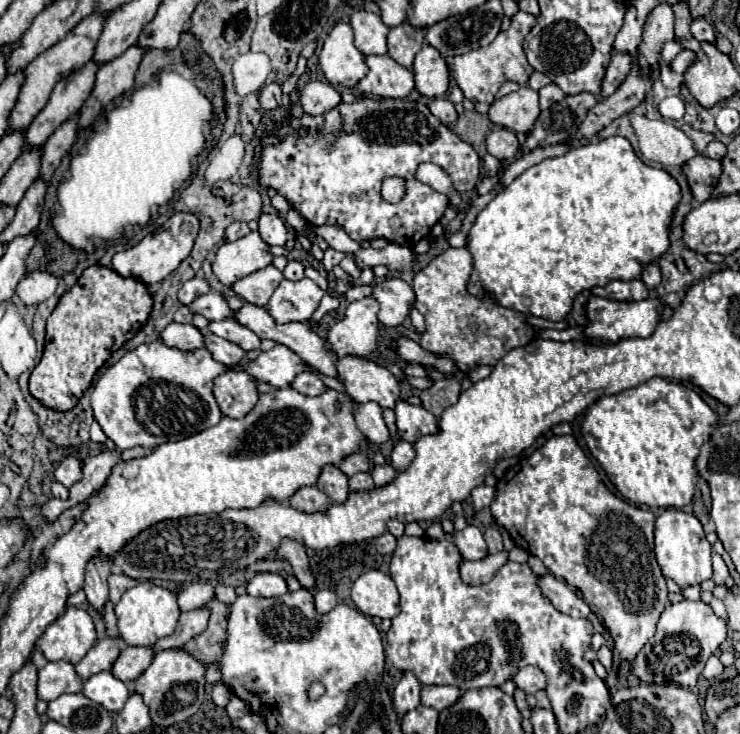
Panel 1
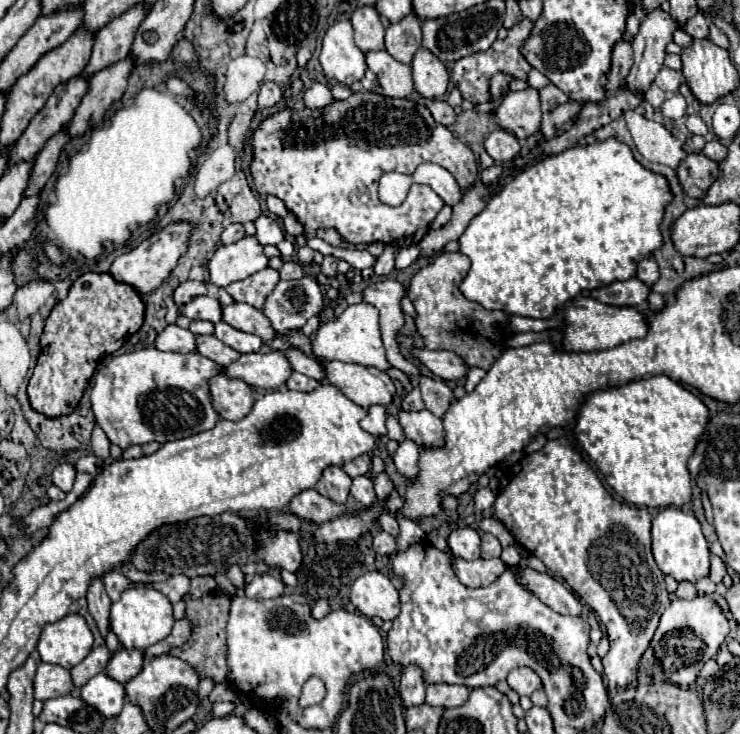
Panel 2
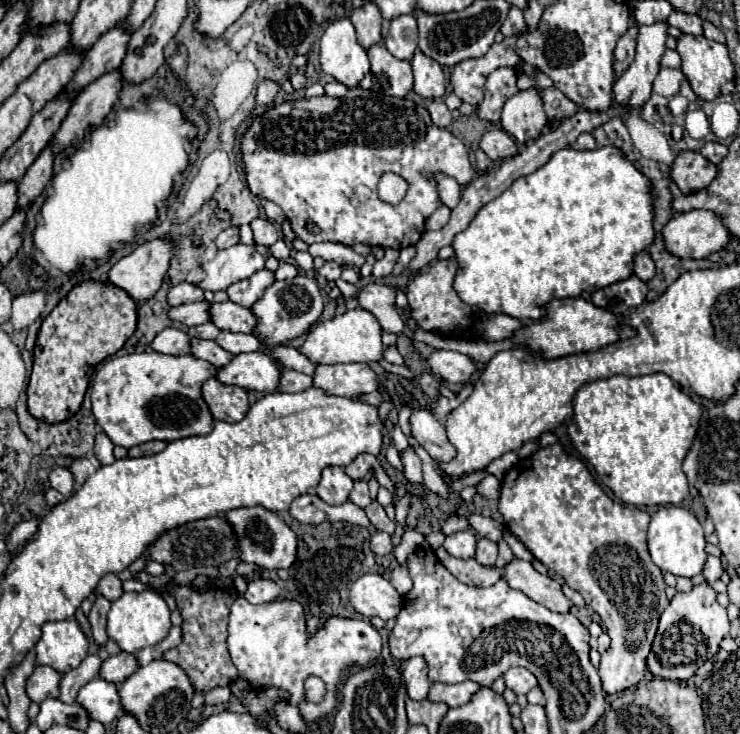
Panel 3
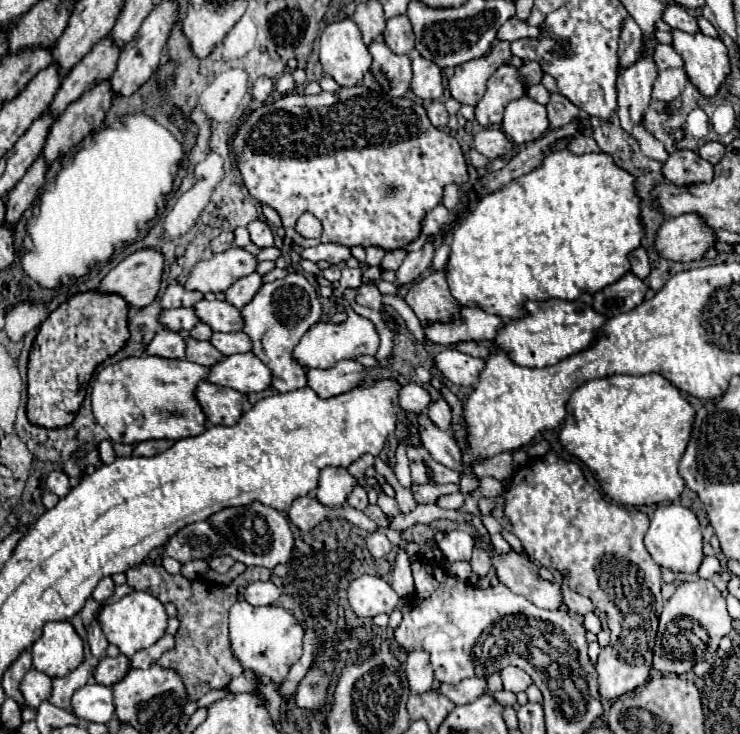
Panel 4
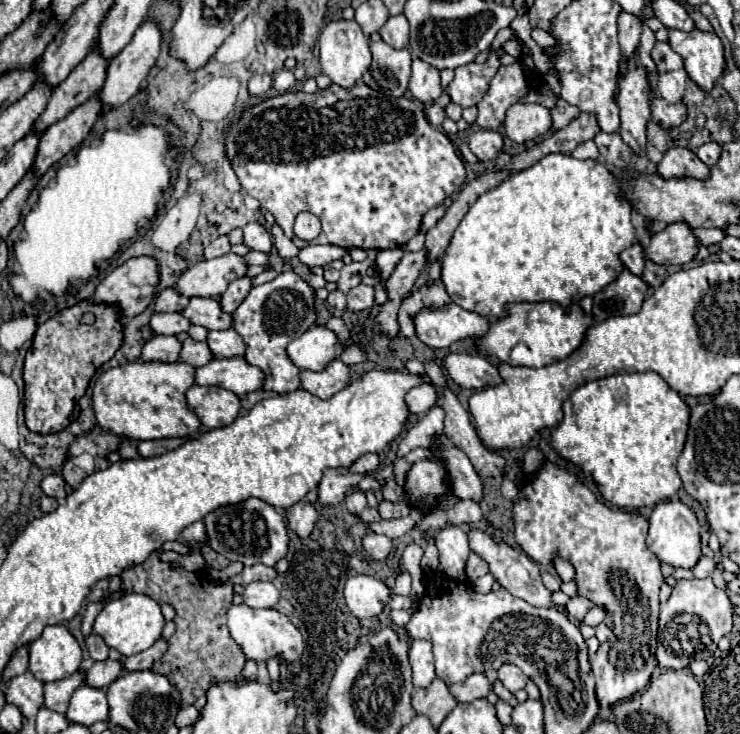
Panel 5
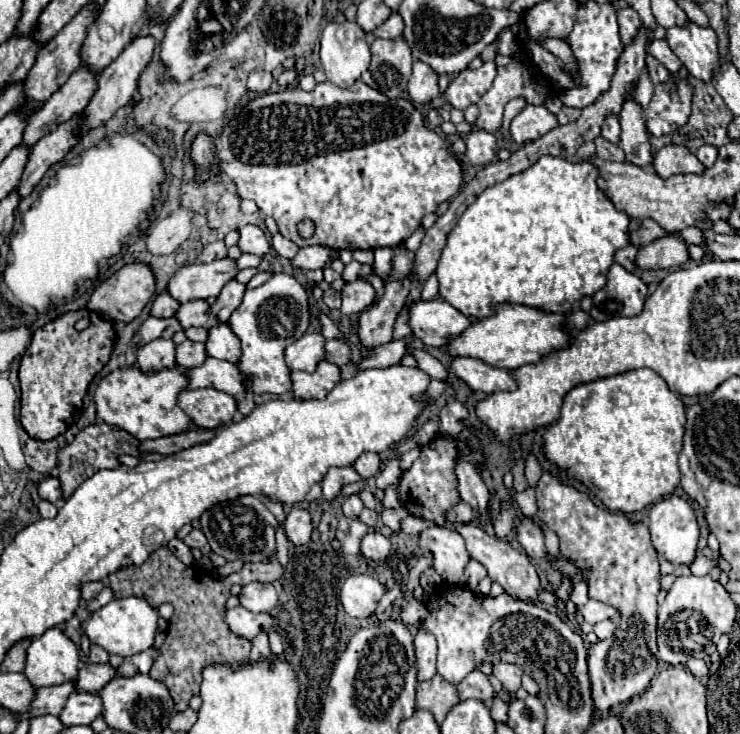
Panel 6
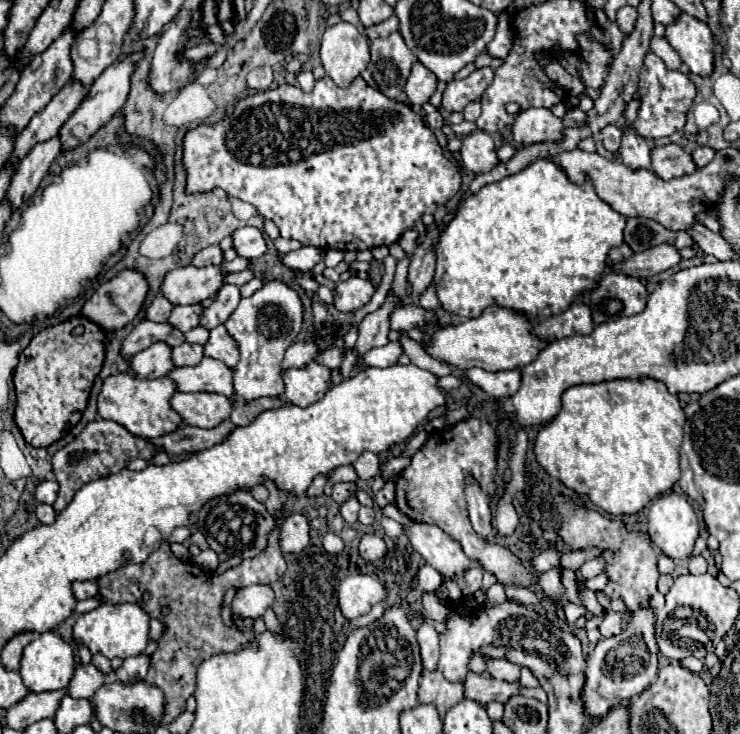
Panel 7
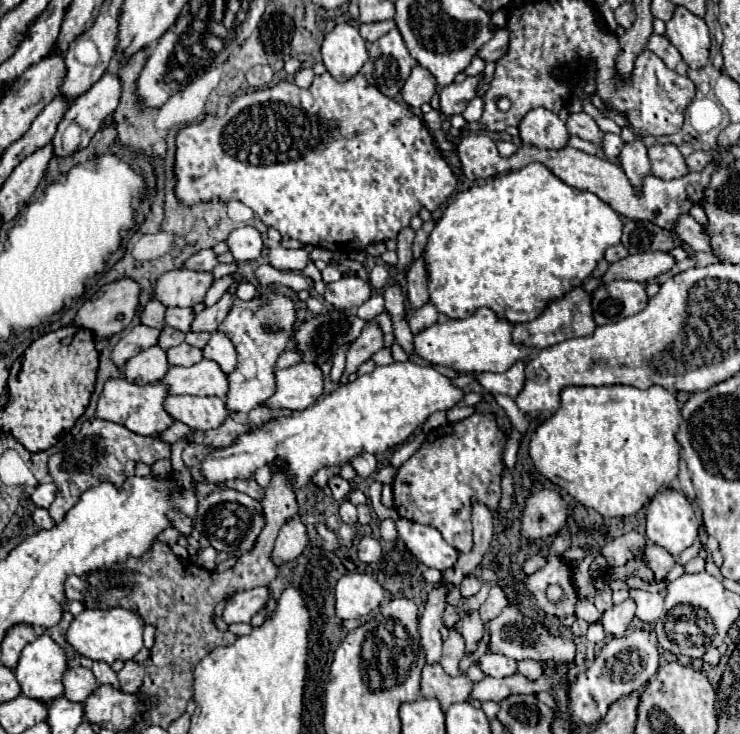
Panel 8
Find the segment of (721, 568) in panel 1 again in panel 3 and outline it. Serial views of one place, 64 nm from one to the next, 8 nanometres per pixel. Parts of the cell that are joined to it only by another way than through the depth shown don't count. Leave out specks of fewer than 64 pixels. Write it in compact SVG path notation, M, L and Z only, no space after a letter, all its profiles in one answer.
M708 556L706 564L704 564L704 570L702 570L702 576L704 576L708 582L714 582L716 578L722 576L722 572L724 572L724 568L722 568L720 558L716 558L716 556Z

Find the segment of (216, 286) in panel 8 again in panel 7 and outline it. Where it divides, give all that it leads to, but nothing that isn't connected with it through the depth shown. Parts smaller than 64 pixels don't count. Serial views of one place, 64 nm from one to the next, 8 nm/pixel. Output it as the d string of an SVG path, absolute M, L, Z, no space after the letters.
M242 270L242 272L236 272L236 274L228 274L228 276L224 278L224 284L242 286L242 284L246 284L246 282L252 280L252 278L254 278L254 274L252 274L250 270Z

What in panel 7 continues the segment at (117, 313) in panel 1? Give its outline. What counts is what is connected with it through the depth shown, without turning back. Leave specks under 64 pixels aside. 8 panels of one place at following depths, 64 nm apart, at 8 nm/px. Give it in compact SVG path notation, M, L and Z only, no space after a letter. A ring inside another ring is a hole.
M74 316L58 326L42 330L24 348L20 364L14 370L14 422L30 446L52 446L82 418L90 388L102 368L104 338L106 334L96 324L84 320L84 316ZM80 326L82 332L76 332Z

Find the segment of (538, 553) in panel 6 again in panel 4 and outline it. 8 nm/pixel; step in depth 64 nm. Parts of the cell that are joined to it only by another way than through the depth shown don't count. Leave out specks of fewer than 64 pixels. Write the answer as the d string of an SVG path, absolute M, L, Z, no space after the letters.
M548 452L542 458L532 460L524 468L512 474L512 490L506 498L506 516L512 522L512 532L520 538L526 554L534 558L540 566L548 570L558 570L568 574L568 584L574 592L588 596L594 606L606 612L610 628L610 644L602 648L594 668L598 672L600 696L604 702L612 702L622 694L628 694L642 686L652 668L652 646L658 630L658 614L662 612L660 566L652 560L644 548L644 534L648 530L648 516L638 510L626 510L622 506L606 502L596 488L592 488L580 466L574 462L564 462L556 454Z

